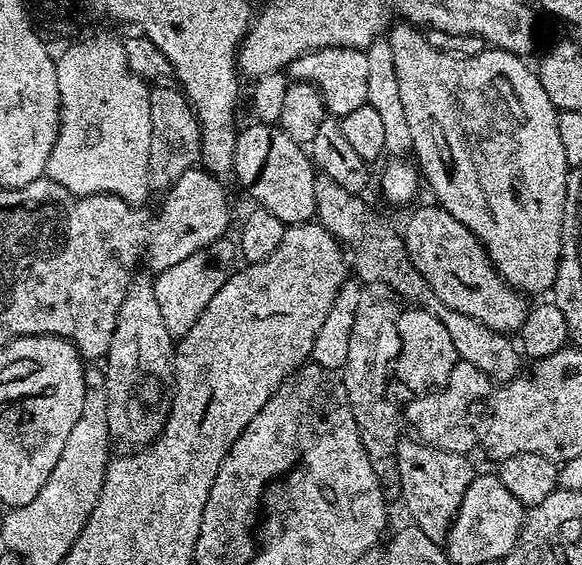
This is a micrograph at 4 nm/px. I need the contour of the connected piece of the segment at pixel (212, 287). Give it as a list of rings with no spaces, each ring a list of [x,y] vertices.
[[[229,240],[214,241],[208,247],[188,255],[188,259],[180,259],[176,267],[168,267],[163,273],[157,274],[154,281],[154,294],[156,303],[160,305],[160,315],[164,317],[164,327],[168,327],[171,338],[181,339],[189,331],[192,323],[200,319],[204,307],[220,291],[228,274],[231,272],[230,256],[236,253],[235,246],[229,245]]]

